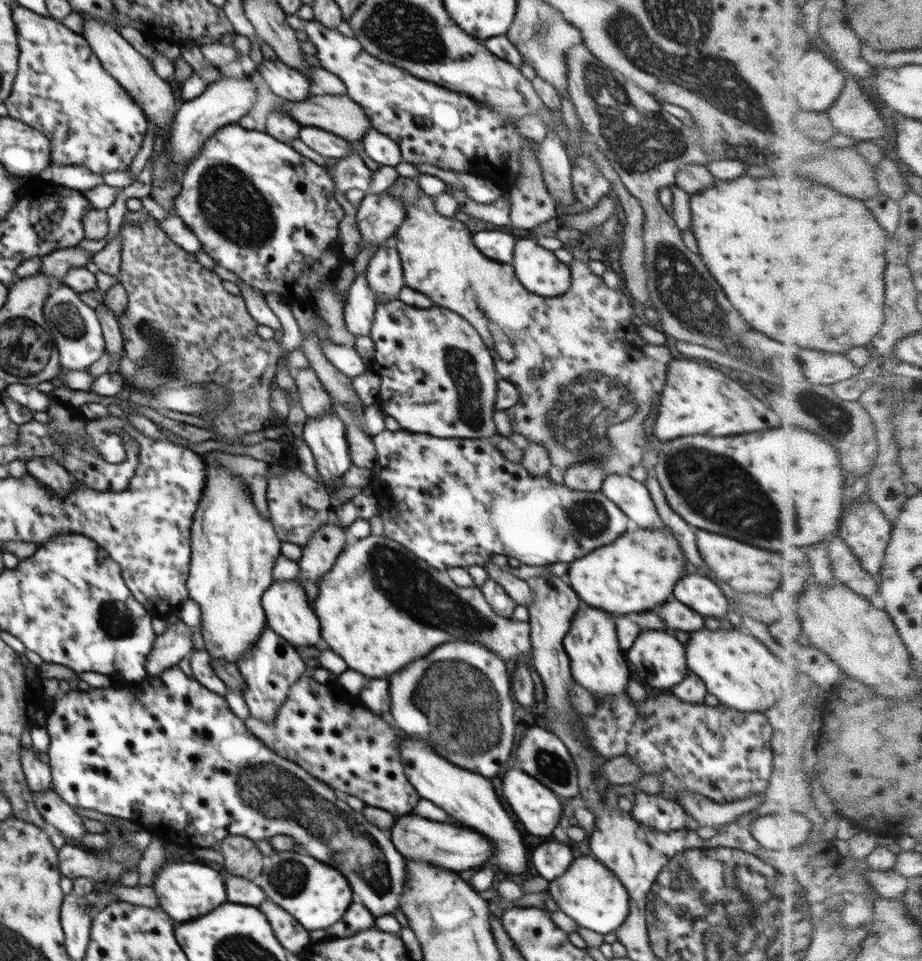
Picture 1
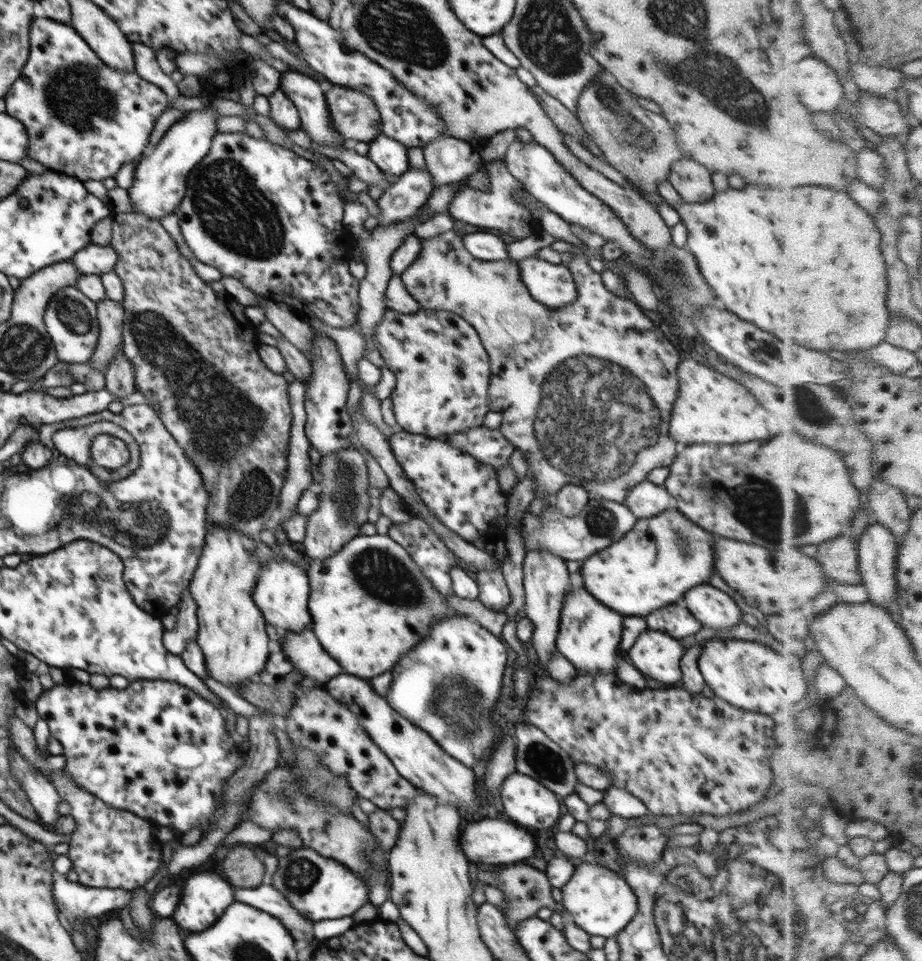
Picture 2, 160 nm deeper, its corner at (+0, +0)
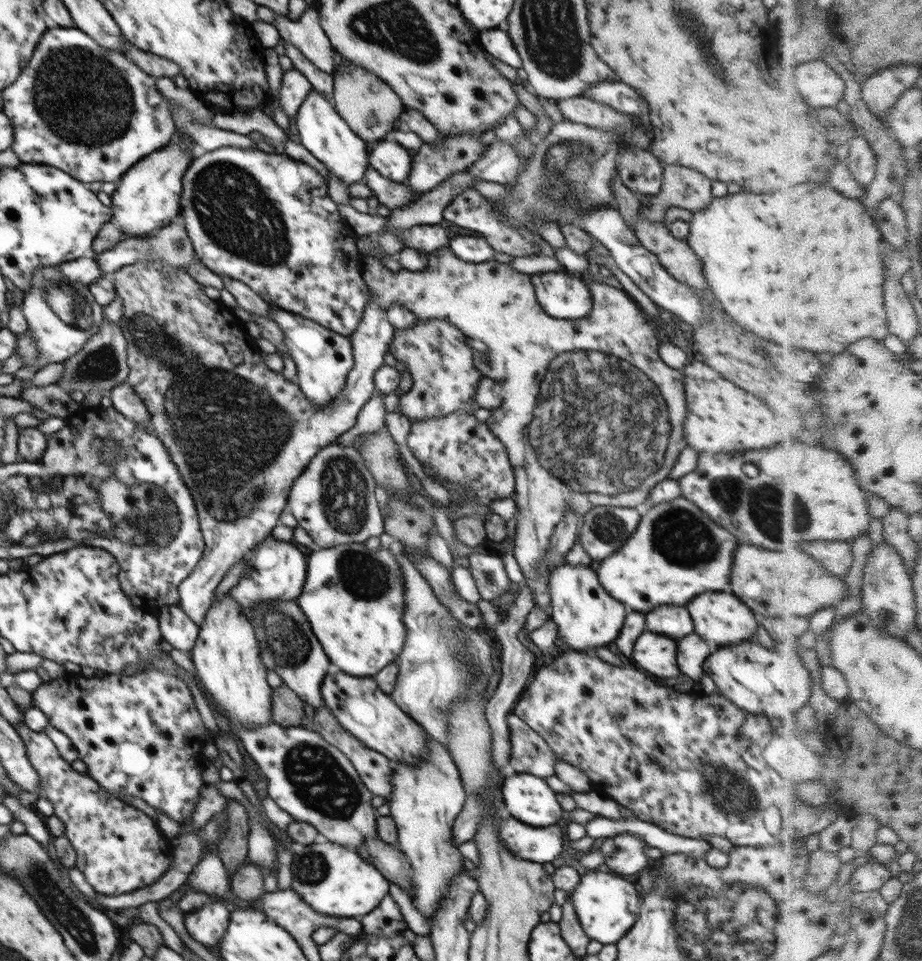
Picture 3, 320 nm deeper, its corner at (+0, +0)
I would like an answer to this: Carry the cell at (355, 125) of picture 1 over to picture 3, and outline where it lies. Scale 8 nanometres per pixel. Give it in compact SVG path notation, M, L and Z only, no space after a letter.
M346 63L333 71L332 103L347 125L366 143L382 141L395 131L394 123L407 110L397 92L377 74L356 63Z

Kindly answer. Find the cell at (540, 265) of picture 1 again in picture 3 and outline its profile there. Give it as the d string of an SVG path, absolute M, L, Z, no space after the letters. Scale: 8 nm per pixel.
M543 272L531 275L540 307L554 318L572 319L584 318L592 311L592 295L583 279L577 279L568 272Z

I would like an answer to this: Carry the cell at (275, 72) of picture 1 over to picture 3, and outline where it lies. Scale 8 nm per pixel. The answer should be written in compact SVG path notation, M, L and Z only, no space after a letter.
M313 90L297 110L296 126L304 148L323 162L335 177L344 181L346 185L363 183L364 173L369 166L367 143L336 112L332 100Z

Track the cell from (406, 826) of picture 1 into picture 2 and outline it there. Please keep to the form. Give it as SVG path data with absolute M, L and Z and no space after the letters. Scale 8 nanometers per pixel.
M500 818L473 820L464 830L461 830L459 845L469 862L475 864L483 862L491 866L495 864L510 865L524 861L524 858L530 858L530 856L540 856L539 849L536 850L538 844L536 844L536 838L532 832L518 828L518 826L514 826L506 820L500 820Z

